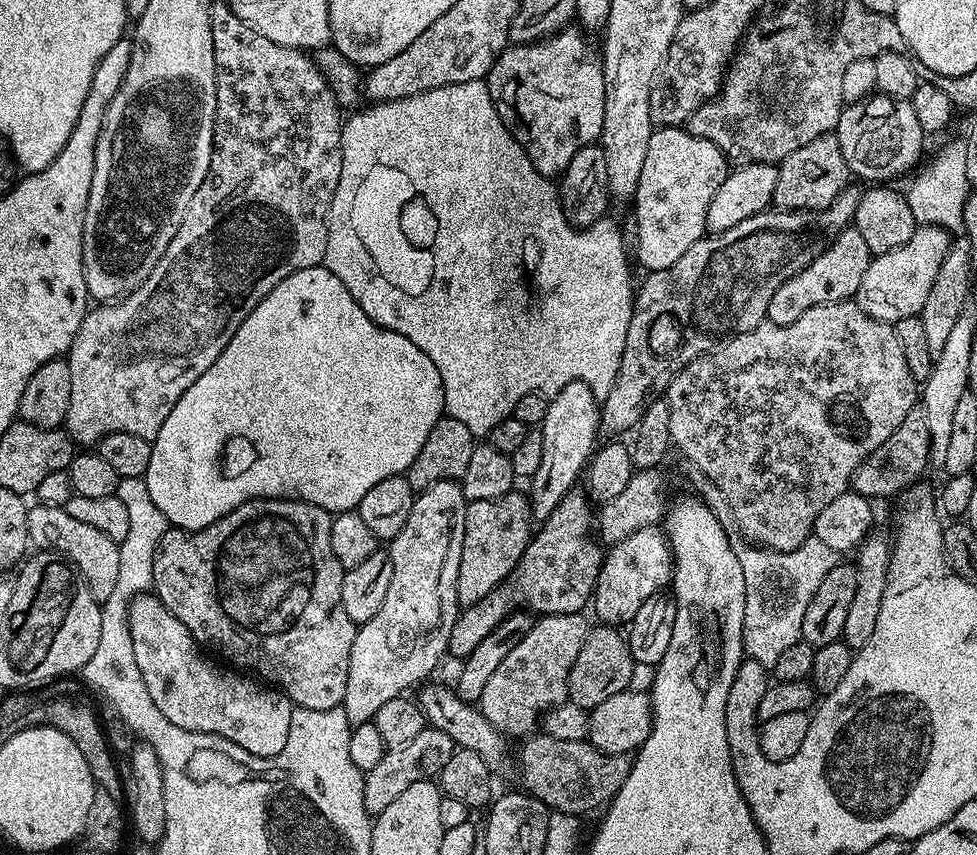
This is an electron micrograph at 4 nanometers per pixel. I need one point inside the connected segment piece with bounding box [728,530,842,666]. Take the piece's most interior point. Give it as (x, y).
(779, 585)

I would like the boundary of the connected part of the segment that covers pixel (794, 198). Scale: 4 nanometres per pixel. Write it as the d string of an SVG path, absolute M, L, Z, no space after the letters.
M835 134L819 136L814 138L814 142L806 142L806 146L794 150L794 154L781 160L778 167L780 173L774 186L772 204L780 210L813 212L819 208L828 208L830 202L838 198L840 191L850 184L850 173Z

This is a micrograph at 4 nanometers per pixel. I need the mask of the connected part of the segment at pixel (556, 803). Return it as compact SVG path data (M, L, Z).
M532 734L521 744L524 745L520 748L520 780L525 784L521 785L553 812L580 816L594 811L599 804L607 805L632 769L632 760L627 755L600 752L587 740L566 742L547 734Z

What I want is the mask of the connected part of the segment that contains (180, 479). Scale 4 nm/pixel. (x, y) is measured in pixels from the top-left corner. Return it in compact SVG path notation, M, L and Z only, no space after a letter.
M317 266L315 268L303 268L278 282L254 310L238 326L234 338L218 354L216 361L178 398L174 410L170 410L166 422L162 422L162 430L158 430L156 439L152 441L152 453L150 454L150 466L146 466L143 480L146 482L146 490L150 490L150 498L154 498L154 506L162 510L162 514L168 519L173 528L182 528L186 532L197 532L200 528L210 526L218 522L230 510L242 506L251 500L301 500L307 504L318 506L322 510L331 512L350 512L359 509L362 498L366 498L371 488L378 486L382 478L399 476L407 473L408 465L414 462L418 456L418 450L426 446L426 438L430 438L430 430L434 430L440 417L445 415L444 387L438 370L433 368L430 358L410 342L410 338L402 338L394 330L386 330L378 326L358 306L334 278L330 269Z

